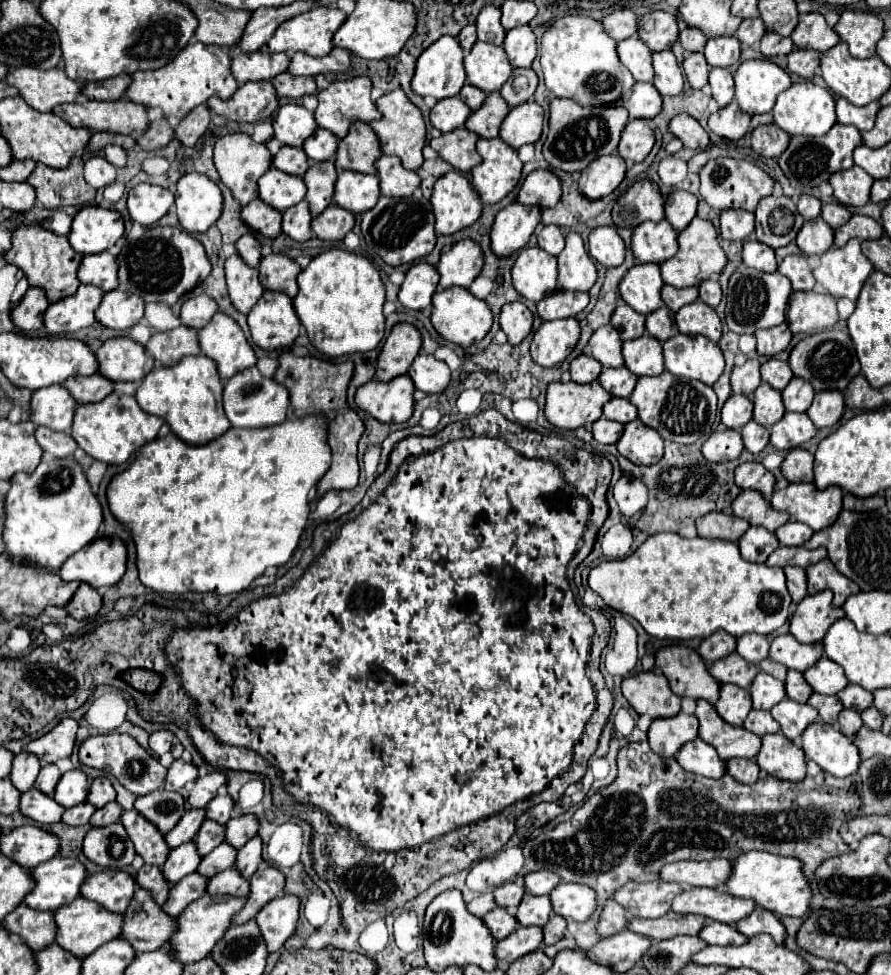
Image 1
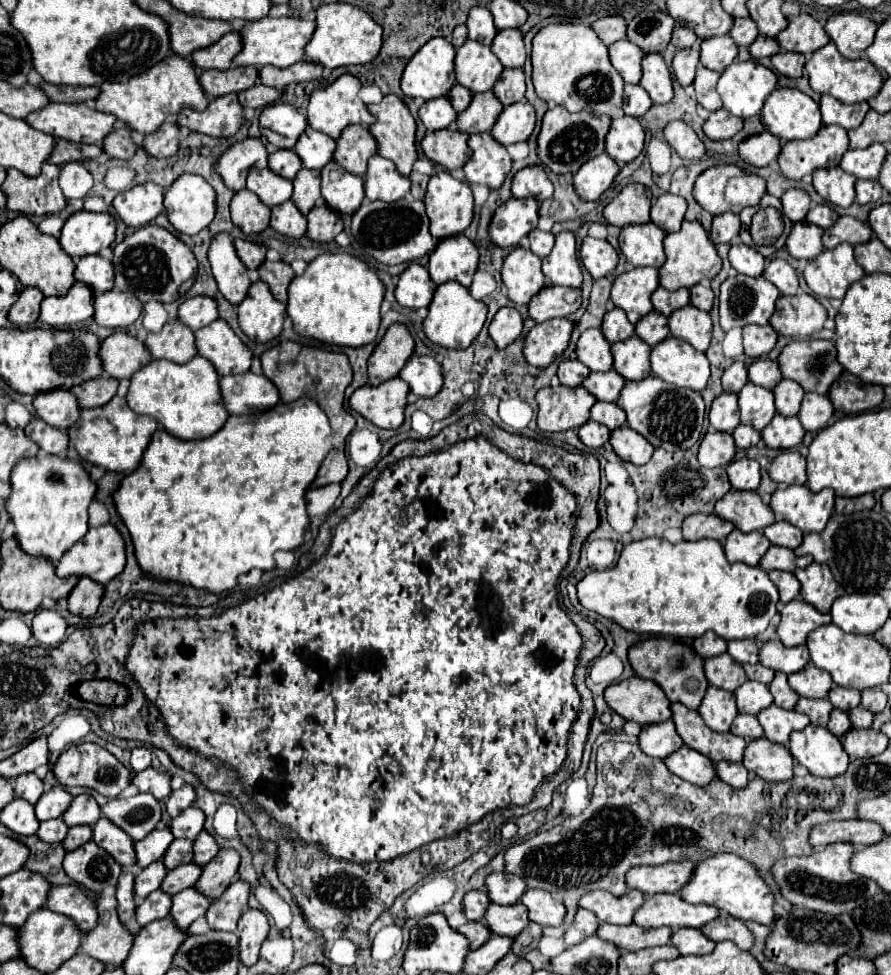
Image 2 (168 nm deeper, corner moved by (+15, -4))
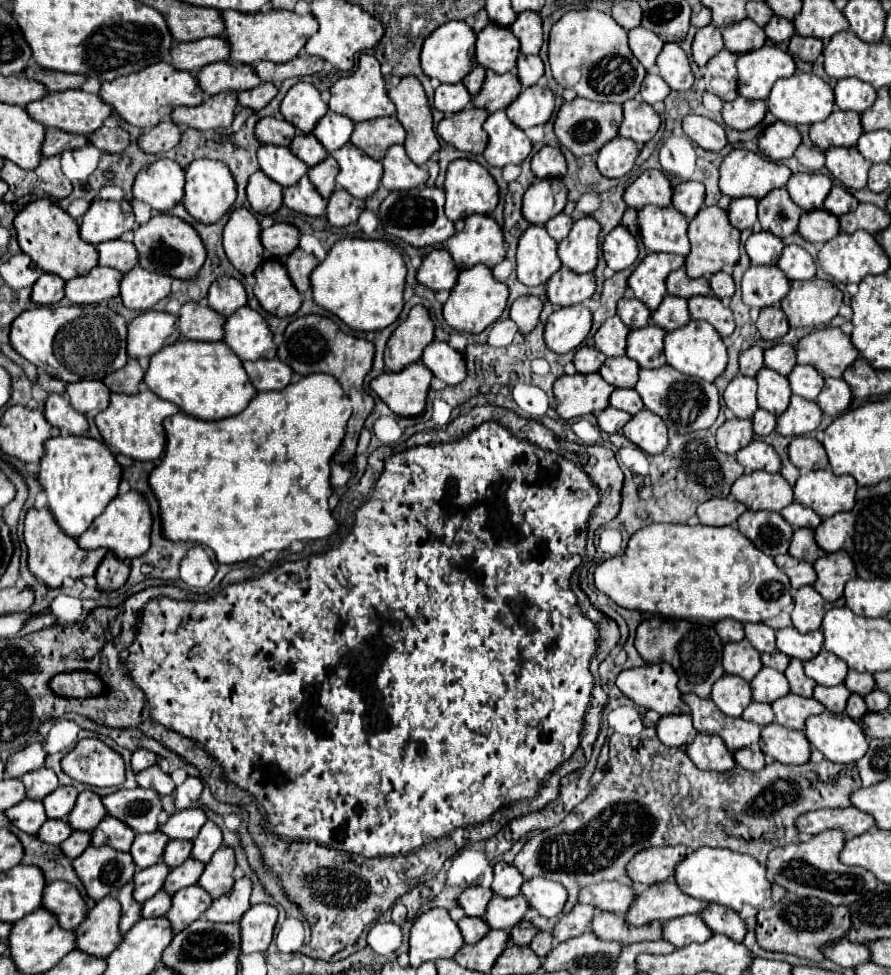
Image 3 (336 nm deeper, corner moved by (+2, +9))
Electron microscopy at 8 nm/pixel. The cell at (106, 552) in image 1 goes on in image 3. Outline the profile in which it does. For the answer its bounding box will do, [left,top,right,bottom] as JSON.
[77,490,151,562]

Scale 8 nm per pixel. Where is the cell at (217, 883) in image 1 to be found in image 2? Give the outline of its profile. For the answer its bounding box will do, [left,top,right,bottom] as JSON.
[170,887,212,931]

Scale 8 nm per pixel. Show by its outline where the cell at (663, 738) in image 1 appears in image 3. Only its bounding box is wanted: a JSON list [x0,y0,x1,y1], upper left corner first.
[657,714,695,746]

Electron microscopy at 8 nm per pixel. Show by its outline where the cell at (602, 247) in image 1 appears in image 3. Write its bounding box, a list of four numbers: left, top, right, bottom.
[603,226,637,270]

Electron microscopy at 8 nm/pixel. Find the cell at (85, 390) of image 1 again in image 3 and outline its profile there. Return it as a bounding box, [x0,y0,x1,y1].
[103,358,143,394]

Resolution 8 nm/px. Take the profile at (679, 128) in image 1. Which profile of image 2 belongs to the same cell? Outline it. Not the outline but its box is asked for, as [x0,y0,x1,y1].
[664,121,706,159]

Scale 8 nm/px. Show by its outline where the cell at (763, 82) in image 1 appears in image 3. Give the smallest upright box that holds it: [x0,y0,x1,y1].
[737,46,795,100]

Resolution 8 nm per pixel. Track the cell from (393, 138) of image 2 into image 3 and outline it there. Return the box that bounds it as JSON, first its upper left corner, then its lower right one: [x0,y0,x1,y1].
[389,76,439,166]

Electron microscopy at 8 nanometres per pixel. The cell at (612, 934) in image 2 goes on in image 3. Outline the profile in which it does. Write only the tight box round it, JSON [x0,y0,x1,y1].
[591,912,663,946]

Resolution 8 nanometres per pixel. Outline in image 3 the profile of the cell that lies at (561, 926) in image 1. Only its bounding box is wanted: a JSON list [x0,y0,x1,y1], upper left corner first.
[511,920,539,946]

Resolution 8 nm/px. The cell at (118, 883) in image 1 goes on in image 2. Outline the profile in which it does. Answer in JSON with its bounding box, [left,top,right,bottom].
[46,883,96,933]

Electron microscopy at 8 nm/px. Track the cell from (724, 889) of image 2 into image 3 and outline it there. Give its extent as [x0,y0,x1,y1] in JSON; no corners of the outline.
[675,848,771,910]

